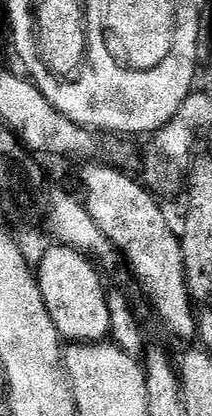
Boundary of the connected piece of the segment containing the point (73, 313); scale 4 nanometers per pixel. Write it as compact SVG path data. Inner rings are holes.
M51 245L51 250L36 262L36 281L38 291L44 300L46 310L54 321L54 328L67 343L70 344L98 344L111 333L109 304L107 302L108 290L102 287L102 280L97 270L84 258L81 251L73 247Z

